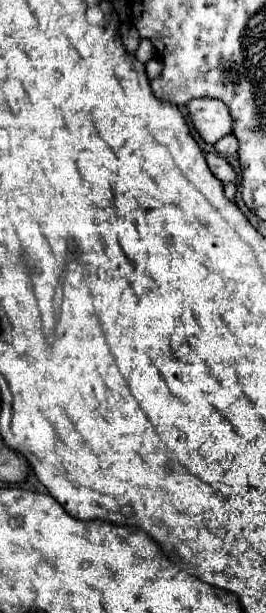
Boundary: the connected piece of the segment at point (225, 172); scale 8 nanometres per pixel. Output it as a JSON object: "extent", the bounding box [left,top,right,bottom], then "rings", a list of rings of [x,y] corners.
{"extent":[205,154,237,184],"rings":[[[207,154],[205,160],[207,160],[207,166],[209,166],[209,170],[213,172],[213,176],[217,176],[223,184],[227,184],[227,182],[235,182],[237,176],[235,176],[233,168],[229,166],[229,162],[227,162],[223,156]]]}

